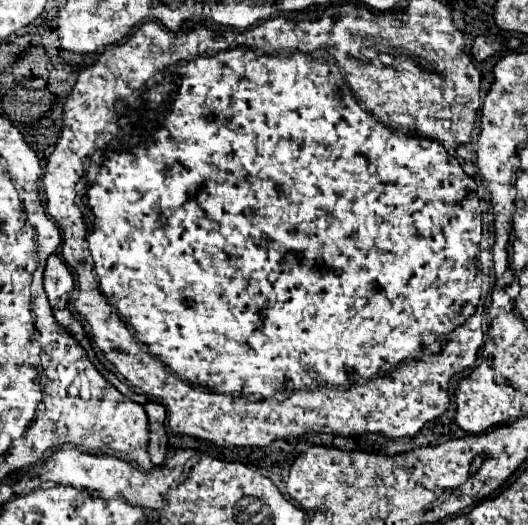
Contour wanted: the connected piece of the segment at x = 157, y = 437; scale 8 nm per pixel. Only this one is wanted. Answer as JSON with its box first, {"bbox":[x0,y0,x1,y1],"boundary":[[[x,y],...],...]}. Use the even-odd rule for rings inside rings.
{"bbox":[148,430,168,466],"boundary":[[[164,430],[150,432],[150,442],[148,442],[148,452],[150,460],[154,466],[160,466],[166,458],[166,448],[168,448],[168,436]]]}

